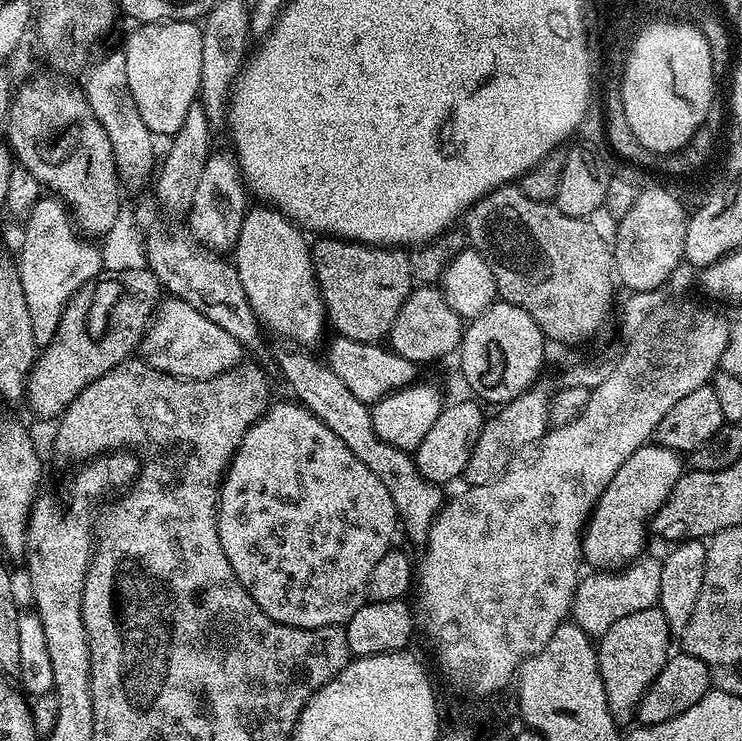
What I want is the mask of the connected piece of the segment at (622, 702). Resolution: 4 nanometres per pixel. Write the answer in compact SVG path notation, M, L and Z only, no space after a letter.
M658 607L635 611L627 614L599 637L596 657L602 674L602 682L606 686L606 702L610 706L610 714L617 722L632 720L636 708L642 702L646 690L658 678L662 666L666 666L670 655L668 649L670 633L666 614Z

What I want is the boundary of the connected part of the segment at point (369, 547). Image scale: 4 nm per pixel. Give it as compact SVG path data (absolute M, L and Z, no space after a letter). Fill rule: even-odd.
M299 402L292 404L273 403L268 411L258 422L246 430L242 442L236 447L236 452L232 455L232 461L228 463L228 470L224 474L224 479L220 481L220 495L216 502L216 521L218 522L218 538L222 542L222 550L242 586L258 602L258 606L274 622L282 622L286 626L295 628L321 628L331 624L345 625L350 618L354 618L356 611L368 600L368 583L370 574L374 570L374 565L378 563L378 558L386 554L388 549L393 547L392 535L398 532L398 517L394 498L390 498L390 490L382 486L382 478L366 466L366 462L358 462L354 454L350 454L350 446L330 430L318 419L309 408L305 408Z

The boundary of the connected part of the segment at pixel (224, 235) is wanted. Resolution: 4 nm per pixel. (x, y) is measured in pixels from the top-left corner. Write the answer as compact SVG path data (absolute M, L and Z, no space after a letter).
M213 151L202 169L202 179L198 181L194 202L186 217L186 227L199 244L224 254L235 249L238 234L242 230L244 214L250 207L250 196L240 175L240 165L235 151Z

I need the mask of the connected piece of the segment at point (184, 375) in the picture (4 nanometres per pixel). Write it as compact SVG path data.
M168 298L156 309L148 333L138 349L144 363L180 380L209 380L236 367L245 359L246 350L233 335L210 322L184 300Z

